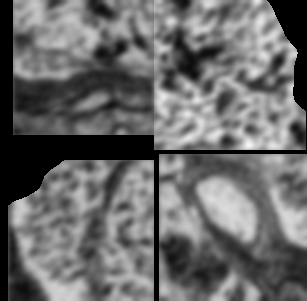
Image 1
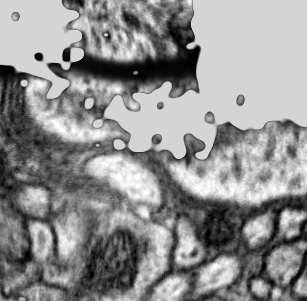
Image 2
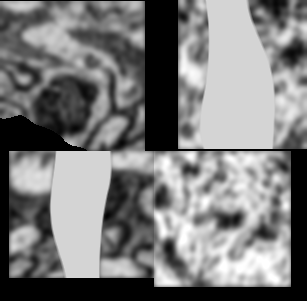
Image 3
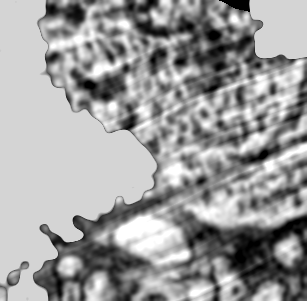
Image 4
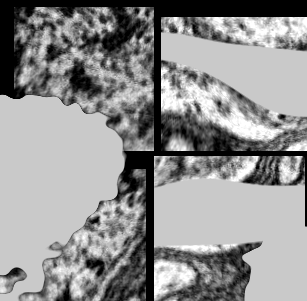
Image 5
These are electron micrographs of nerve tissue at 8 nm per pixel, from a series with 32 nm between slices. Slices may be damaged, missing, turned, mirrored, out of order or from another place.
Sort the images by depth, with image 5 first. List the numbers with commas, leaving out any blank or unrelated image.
5, 3, 2, 4, 1

